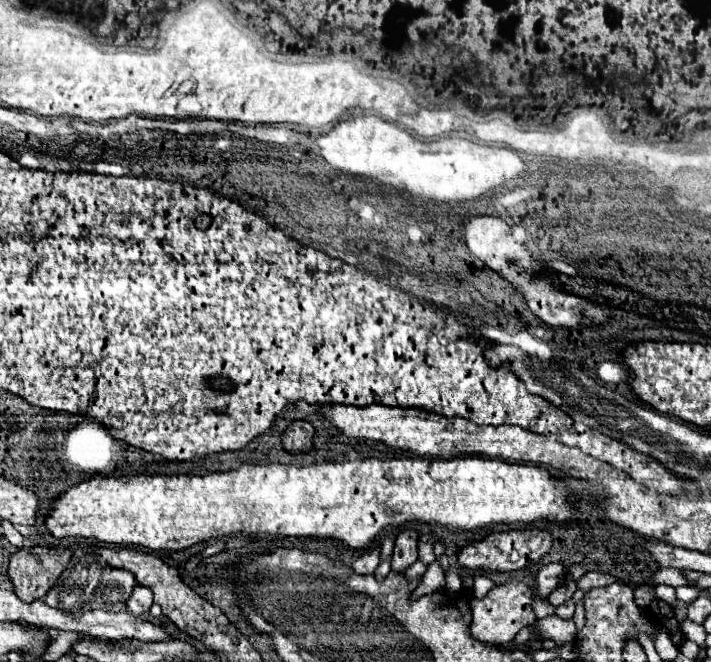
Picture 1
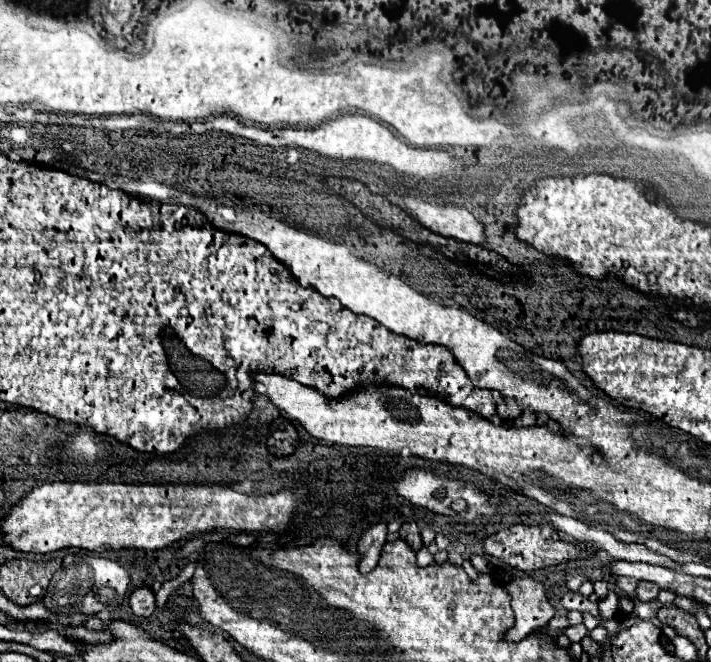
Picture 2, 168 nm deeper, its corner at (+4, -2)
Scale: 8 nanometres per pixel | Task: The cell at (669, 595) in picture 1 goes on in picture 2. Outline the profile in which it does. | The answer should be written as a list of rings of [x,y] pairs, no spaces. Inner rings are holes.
[[[641,582],[639,588],[637,588],[637,598],[647,602],[647,600],[655,600],[657,594],[659,594],[661,588],[657,588],[655,584],[649,584],[649,582]]]

